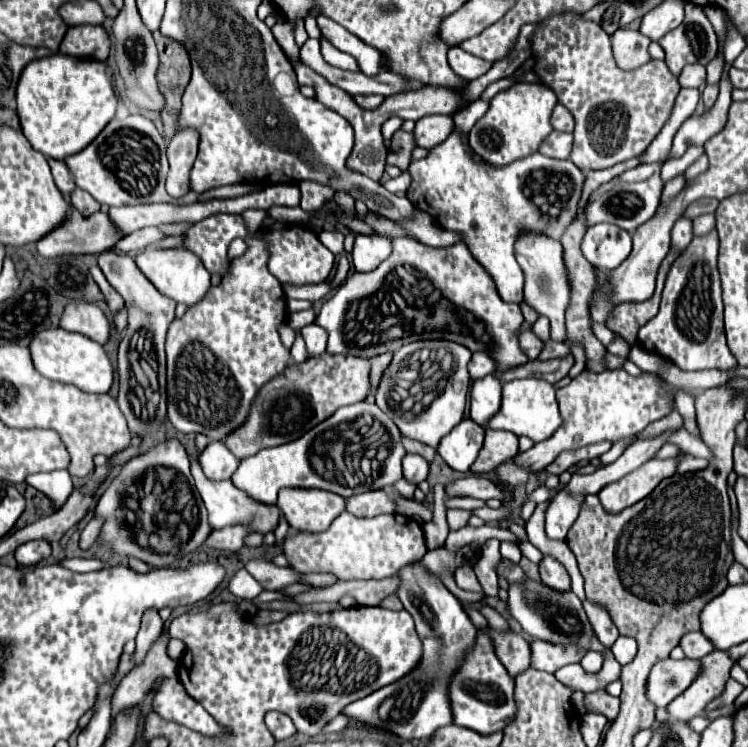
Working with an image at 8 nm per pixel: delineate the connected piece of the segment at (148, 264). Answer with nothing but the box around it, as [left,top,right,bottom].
[134,248,210,308]

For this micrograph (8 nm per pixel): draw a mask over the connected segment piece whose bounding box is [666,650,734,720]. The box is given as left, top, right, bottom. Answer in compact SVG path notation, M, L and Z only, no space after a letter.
M720 650L700 658L700 672L696 680L666 706L670 718L690 720L698 716L712 698L722 694L724 684L730 678L732 664L732 658Z

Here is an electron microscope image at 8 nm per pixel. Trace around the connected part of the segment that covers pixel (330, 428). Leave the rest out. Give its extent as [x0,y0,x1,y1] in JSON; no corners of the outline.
[232,402,406,504]

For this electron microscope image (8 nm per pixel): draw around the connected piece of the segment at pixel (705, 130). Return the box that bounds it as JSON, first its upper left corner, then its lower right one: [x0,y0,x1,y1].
[670,66,732,158]

